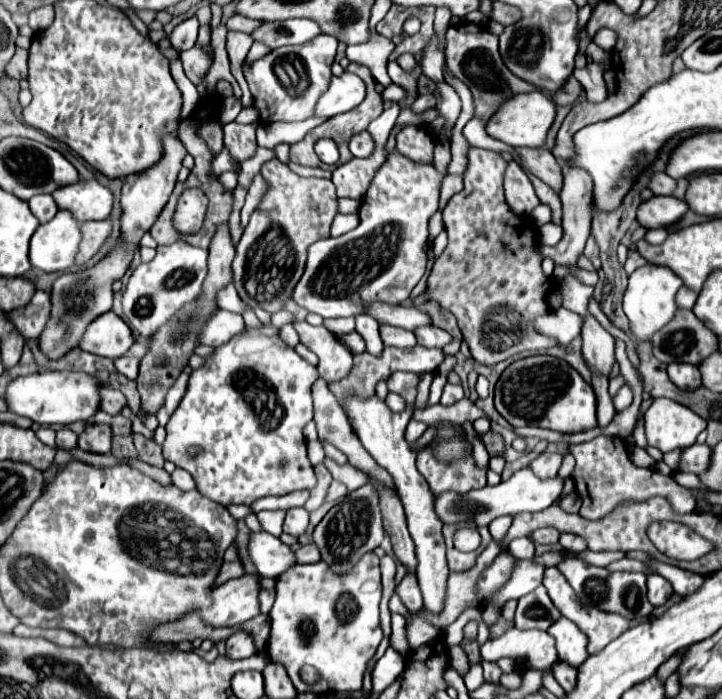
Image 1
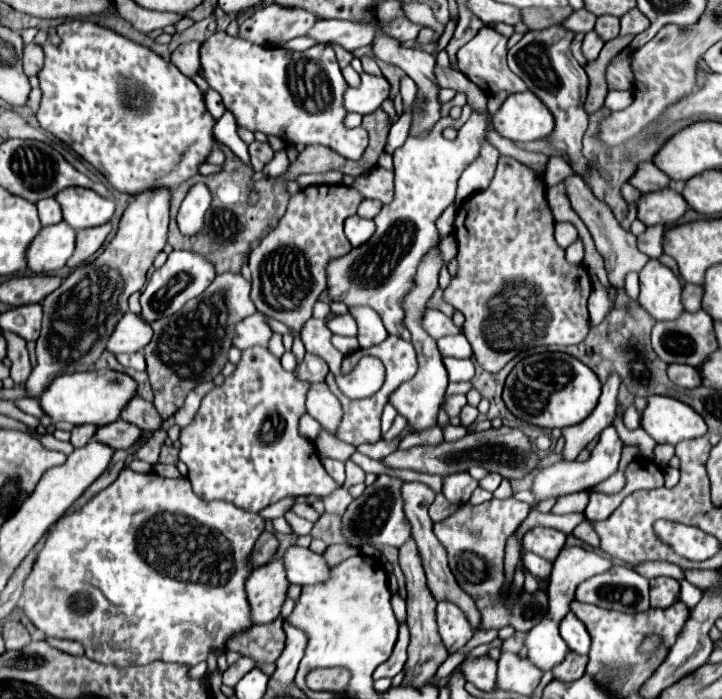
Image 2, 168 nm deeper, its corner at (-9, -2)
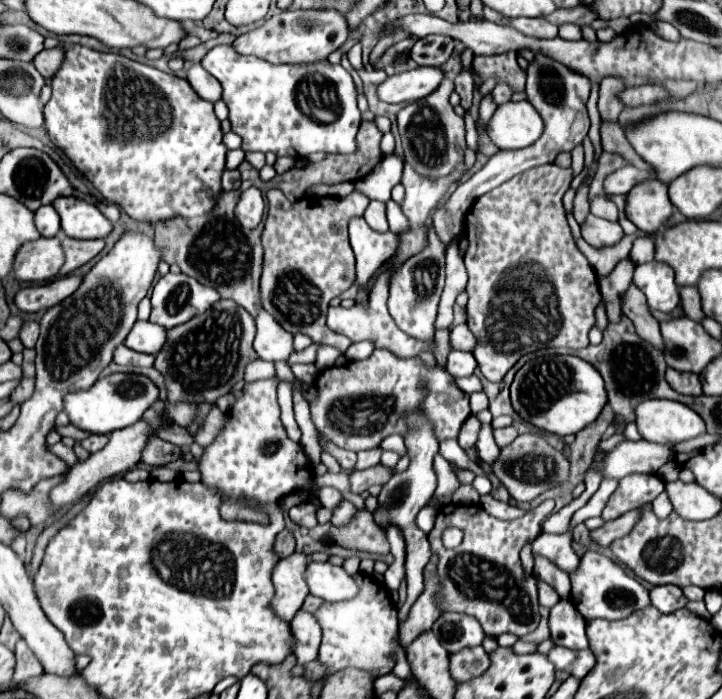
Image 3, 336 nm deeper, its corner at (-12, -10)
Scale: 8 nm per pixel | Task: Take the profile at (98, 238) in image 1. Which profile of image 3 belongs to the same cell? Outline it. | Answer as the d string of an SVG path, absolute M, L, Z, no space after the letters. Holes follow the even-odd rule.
M64 236L62 238L62 246L64 246L64 254L66 254L66 262L60 268L60 276L66 276L70 272L74 272L76 268L84 266L86 262L90 262L96 254L102 252L104 248L104 240L74 240Z

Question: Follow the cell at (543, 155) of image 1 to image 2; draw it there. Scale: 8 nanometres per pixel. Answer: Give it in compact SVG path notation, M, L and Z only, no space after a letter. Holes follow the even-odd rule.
M569 176L569 178L565 178L565 184L567 184L567 196L571 200L573 210L577 212L577 216L589 228L589 232L593 236L593 242L595 242L595 248L603 256L611 288L621 290L625 286L625 276L629 272L639 272L649 258L643 252L637 250L637 238L631 232L627 232L627 230L621 228L621 224L615 220L615 216L609 210L609 206L593 196L591 188L581 180L581 176Z

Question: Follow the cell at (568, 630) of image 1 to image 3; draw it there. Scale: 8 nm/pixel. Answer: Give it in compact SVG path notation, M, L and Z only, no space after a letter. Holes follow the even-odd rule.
M558 602L550 610L550 634L558 646L570 650L584 650L590 648L586 636L586 620L576 612L572 602Z

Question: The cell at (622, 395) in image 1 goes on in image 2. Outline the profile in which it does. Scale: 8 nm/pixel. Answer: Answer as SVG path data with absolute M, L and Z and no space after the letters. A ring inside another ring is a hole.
M629 406L625 416L623 416L623 424L629 428L629 430L635 430L639 428L639 422L641 422L641 414L635 410L635 406Z

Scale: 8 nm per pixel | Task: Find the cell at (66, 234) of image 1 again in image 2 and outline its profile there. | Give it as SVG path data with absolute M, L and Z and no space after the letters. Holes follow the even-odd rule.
M53 224L39 230L25 254L27 268L35 274L49 274L65 266L75 248L75 230L65 224Z

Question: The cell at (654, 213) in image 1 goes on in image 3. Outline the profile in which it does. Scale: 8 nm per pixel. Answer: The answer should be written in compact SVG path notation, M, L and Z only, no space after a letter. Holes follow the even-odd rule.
M656 178L632 188L626 200L628 220L632 220L646 234L662 230L672 216L672 210L674 206L668 198L668 186Z

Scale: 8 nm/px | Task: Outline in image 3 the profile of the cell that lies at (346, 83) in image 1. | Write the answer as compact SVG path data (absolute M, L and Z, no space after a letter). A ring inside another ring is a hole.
M418 66L414 70L406 70L402 74L394 74L386 78L378 86L378 98L382 102L392 102L392 104L414 102L436 90L440 80L444 80L440 70Z

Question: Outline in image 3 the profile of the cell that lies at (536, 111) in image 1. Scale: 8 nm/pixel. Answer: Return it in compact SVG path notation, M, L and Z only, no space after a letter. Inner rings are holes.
M506 102L496 108L488 134L500 150L516 150L534 144L544 132L544 122L528 102Z

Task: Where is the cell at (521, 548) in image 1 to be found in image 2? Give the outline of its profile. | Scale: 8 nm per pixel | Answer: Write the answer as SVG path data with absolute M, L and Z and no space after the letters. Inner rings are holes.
M525 552L523 566L539 580L547 580L551 574L551 564L547 560L541 560L541 556L533 556L531 552Z

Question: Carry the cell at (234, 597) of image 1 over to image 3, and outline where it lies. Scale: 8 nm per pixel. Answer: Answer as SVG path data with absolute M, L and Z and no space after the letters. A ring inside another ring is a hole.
M294 552L288 558L278 560L278 564L272 570L272 584L274 584L272 610L284 622L292 620L292 616L300 610L304 598L308 596L308 586L304 582L306 560L308 560L306 554Z

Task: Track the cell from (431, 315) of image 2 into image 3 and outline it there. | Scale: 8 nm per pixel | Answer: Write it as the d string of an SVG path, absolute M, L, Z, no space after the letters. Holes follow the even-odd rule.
M458 324L450 330L450 346L454 350L464 350L464 352L472 352L476 346L476 338L472 336L472 332L468 330L466 324Z

